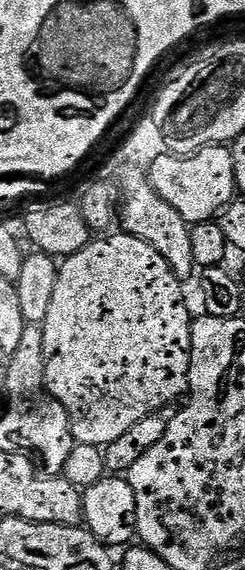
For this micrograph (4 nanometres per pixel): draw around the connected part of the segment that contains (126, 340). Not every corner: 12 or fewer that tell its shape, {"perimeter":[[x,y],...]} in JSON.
{"perimeter":[[149,243],[59,264],[44,385],[109,447],[188,389],[193,312]]}

